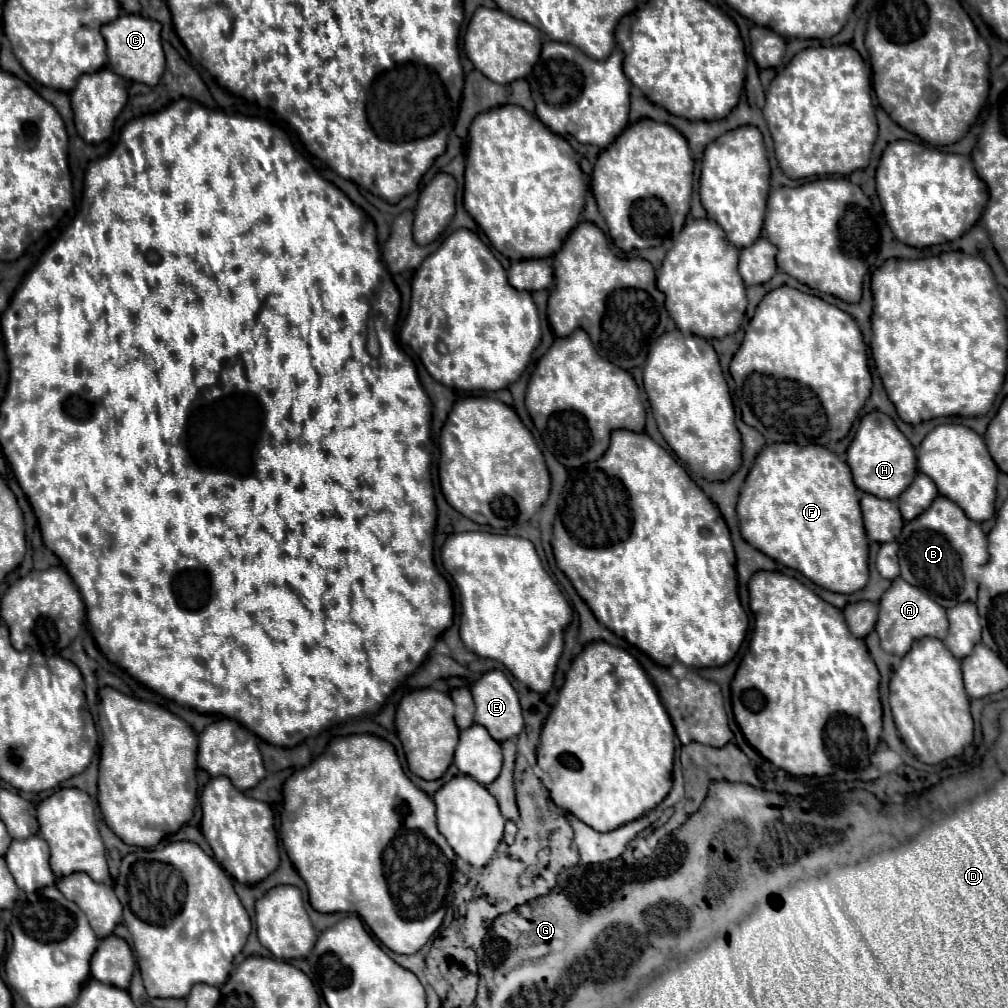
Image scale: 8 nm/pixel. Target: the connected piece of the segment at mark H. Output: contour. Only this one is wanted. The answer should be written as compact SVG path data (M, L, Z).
M872 411L860 419L860 427L856 431L856 437L852 439L846 461L852 469L854 483L860 491L866 491L870 495L882 497L882 499L896 499L908 483L912 483L916 475L916 455L912 443L900 433L896 423L890 415L882 411Z

